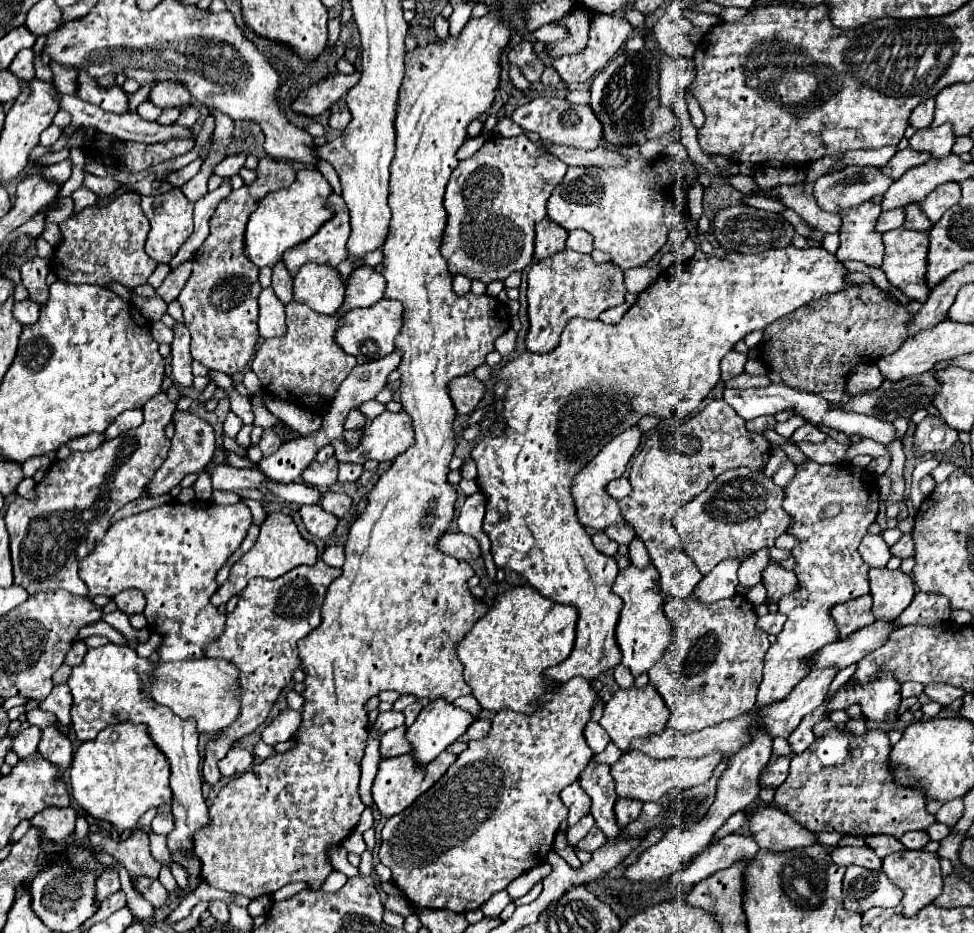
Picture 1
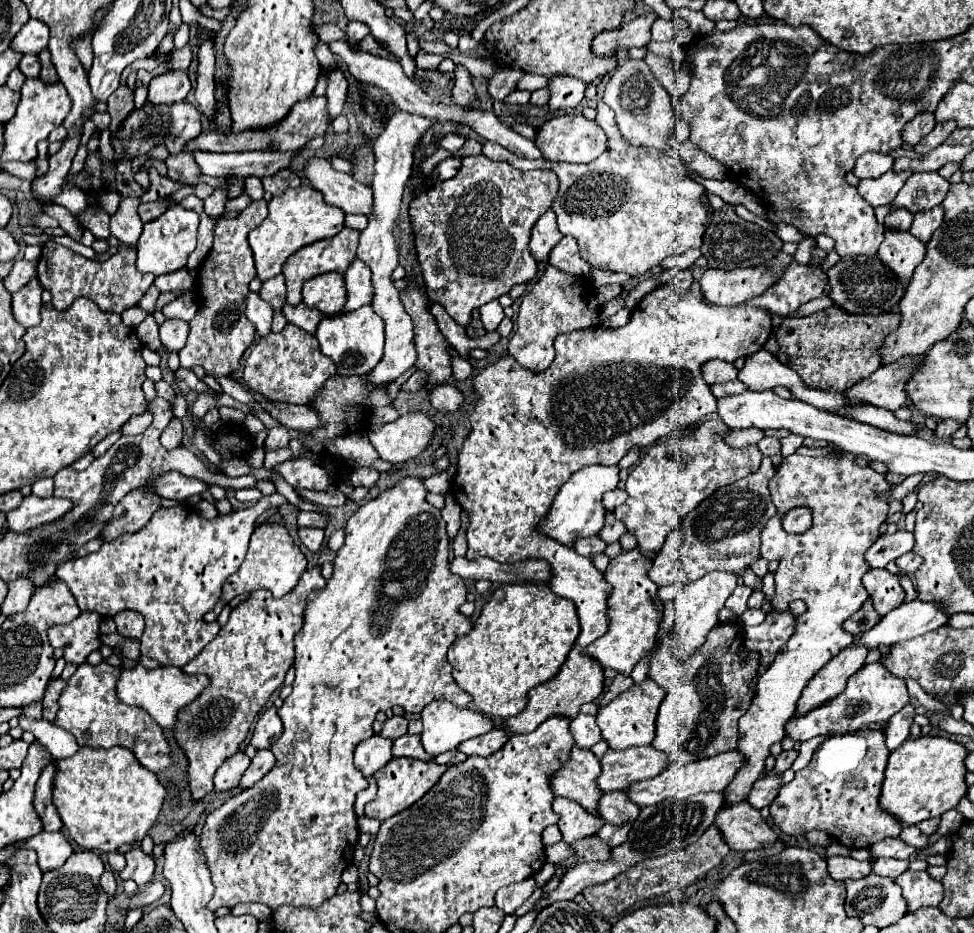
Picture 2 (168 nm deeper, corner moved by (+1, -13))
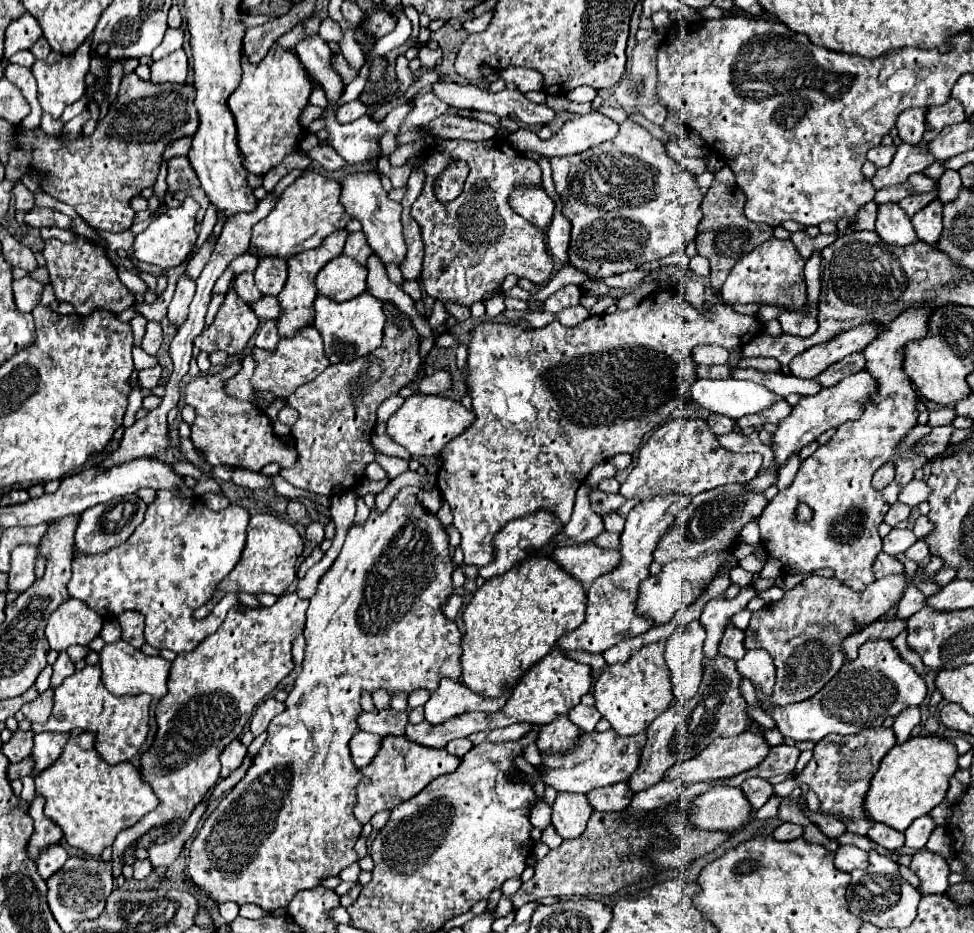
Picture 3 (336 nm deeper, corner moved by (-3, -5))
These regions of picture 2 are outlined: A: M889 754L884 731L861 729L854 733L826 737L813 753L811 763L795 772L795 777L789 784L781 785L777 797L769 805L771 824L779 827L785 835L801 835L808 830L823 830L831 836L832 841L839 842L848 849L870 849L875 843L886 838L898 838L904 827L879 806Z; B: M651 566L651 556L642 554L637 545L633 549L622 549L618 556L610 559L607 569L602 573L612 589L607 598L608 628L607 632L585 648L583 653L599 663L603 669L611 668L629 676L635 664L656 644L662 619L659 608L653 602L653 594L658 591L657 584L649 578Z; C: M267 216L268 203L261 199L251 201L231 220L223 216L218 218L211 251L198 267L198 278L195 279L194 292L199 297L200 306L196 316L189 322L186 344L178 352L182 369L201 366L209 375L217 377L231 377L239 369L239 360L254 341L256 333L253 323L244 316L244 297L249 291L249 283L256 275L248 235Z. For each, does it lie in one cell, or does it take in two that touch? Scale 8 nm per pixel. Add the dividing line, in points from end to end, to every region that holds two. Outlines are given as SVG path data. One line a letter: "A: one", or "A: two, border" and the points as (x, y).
A: one
B: one
C: one

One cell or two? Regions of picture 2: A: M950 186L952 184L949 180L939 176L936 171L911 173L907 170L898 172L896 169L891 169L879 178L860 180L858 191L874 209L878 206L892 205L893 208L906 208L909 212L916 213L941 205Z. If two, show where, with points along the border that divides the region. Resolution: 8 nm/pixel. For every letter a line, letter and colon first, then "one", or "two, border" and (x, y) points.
A: two, border (912, 173), (898, 190), (891, 202), (892, 204)

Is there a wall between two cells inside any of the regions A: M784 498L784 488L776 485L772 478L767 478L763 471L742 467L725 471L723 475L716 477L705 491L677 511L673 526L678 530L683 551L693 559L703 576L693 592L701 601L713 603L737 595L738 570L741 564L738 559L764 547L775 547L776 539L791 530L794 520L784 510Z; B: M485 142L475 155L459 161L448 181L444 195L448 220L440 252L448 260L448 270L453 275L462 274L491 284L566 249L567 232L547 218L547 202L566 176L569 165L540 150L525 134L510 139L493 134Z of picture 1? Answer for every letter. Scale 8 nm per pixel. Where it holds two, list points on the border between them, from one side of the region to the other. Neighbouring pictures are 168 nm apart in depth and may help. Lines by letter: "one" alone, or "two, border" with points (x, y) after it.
A: two, border (737, 559), (735, 557), (724, 558), (703, 576)
B: two, border (546, 218), (542, 218), (534, 226), (534, 250), (532, 257), (534, 260)

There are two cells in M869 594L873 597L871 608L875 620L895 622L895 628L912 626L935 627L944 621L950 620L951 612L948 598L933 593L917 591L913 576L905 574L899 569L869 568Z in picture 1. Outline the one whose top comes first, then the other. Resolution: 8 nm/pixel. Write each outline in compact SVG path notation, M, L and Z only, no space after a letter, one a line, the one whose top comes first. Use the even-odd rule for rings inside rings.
M887 567L869 568L869 587L873 597L872 614L875 620L884 622L895 622L917 593L913 576Z
M917 591L910 605L895 619L895 628L907 625L935 627L944 621L949 621L952 611L948 598Z

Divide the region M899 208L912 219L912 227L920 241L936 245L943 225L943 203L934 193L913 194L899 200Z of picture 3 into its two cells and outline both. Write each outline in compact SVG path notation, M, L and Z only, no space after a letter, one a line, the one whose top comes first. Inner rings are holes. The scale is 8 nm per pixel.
M934 193L913 194L899 200L898 205L911 218L916 212L919 212L924 206L927 206L927 204L936 199L938 199L938 195Z
M936 199L911 217L912 227L923 243L936 245L939 240L943 230L942 211L943 203Z

